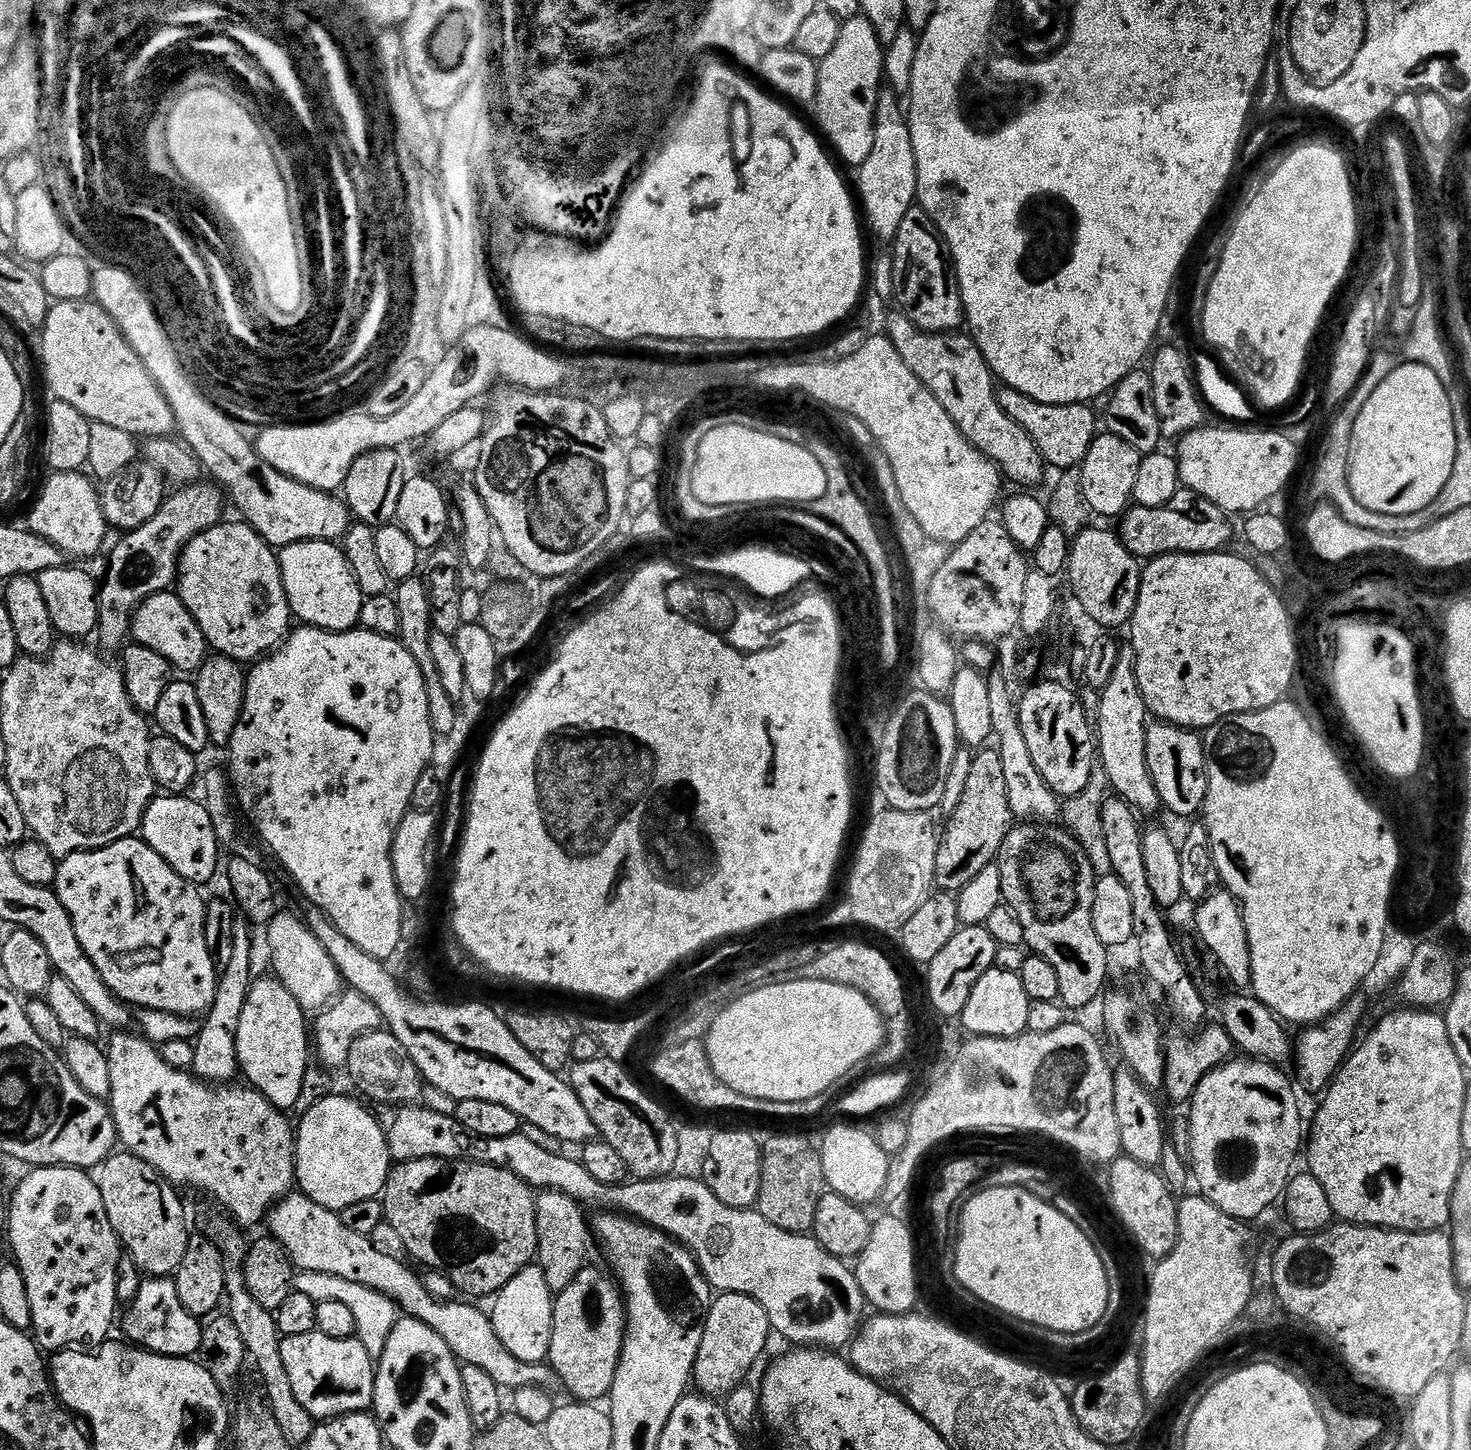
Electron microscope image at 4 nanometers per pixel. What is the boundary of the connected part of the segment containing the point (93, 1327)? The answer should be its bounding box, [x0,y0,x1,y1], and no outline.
[6,1166,122,1354]

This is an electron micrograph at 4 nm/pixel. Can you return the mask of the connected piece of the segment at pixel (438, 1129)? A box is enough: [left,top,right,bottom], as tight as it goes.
[378,1104,866,1350]

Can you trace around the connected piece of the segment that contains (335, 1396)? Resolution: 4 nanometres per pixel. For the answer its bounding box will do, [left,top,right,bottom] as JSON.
[280,1331,376,1422]

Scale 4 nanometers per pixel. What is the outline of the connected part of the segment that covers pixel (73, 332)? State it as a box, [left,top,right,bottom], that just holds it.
[39,299,176,438]

